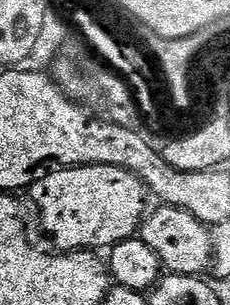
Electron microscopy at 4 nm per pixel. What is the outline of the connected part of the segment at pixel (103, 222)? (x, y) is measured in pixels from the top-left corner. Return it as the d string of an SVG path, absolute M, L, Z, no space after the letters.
M114 165L54 169L31 186L32 193L45 233L61 251L108 250L134 236L147 213L145 183L131 171Z

